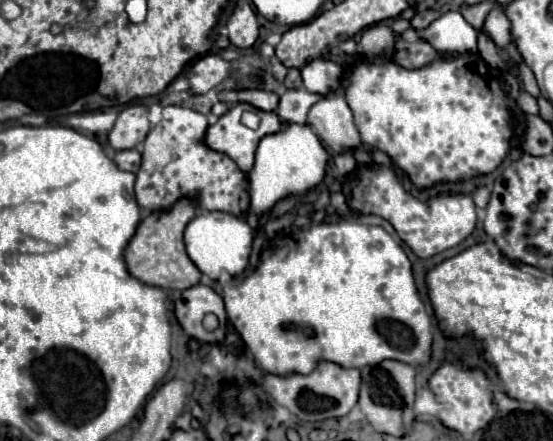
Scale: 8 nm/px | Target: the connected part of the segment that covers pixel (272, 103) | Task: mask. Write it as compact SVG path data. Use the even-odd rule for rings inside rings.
M225 89L219 93L219 99L221 101L231 101L231 103L241 103L241 101L247 101L251 103L253 107L261 109L261 111L275 111L277 105L279 105L279 95L277 93L269 93L269 91L259 91L259 89L253 89L253 91L231 91L231 89Z

